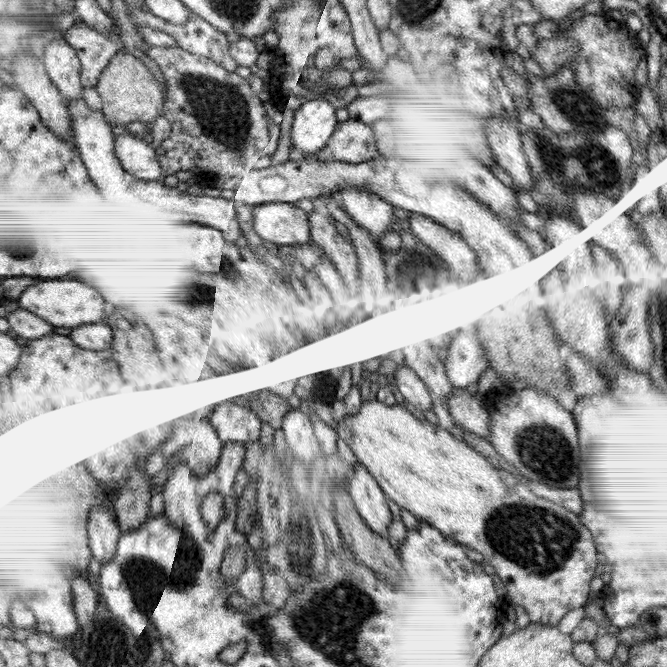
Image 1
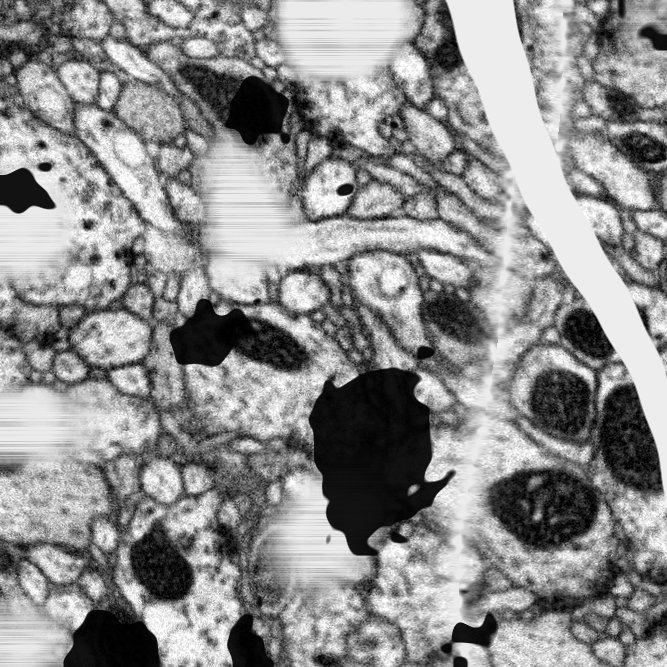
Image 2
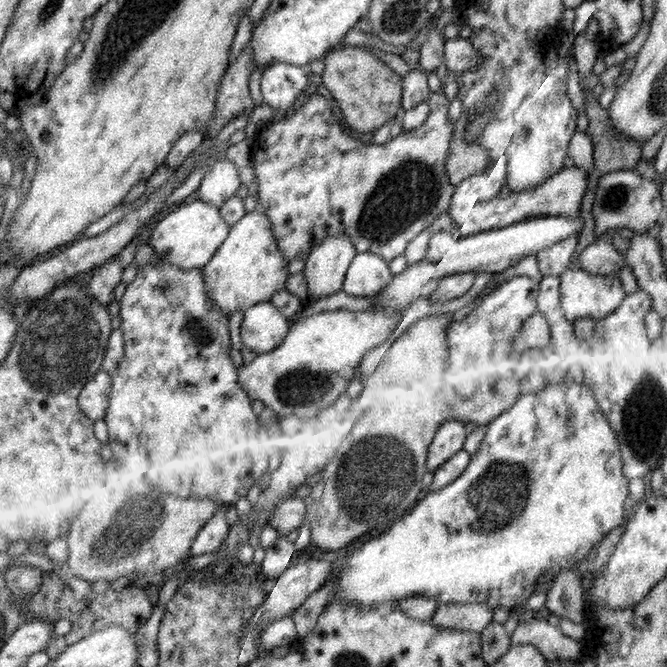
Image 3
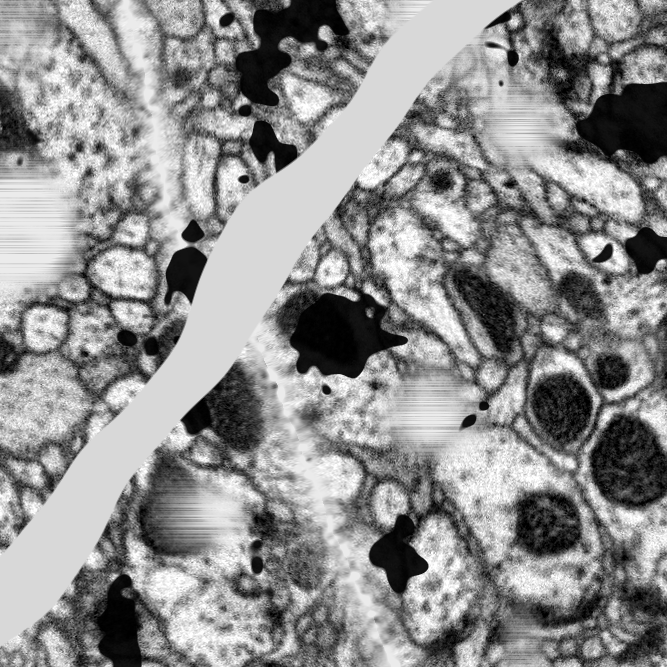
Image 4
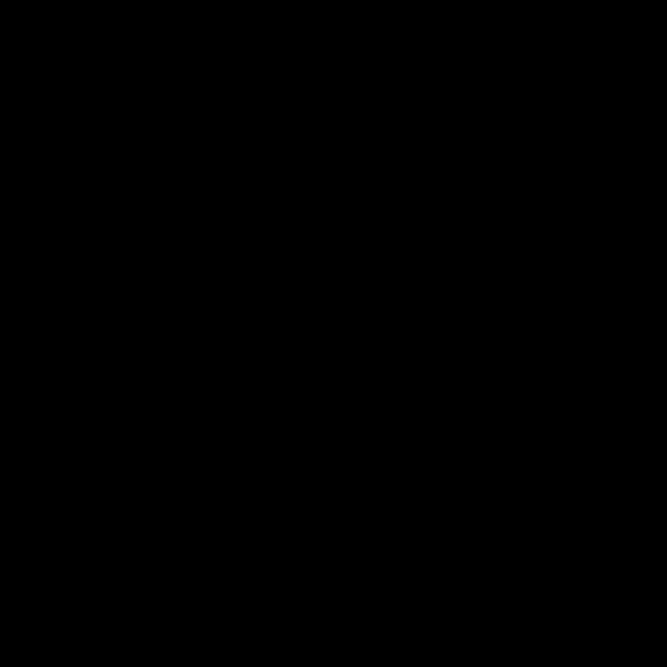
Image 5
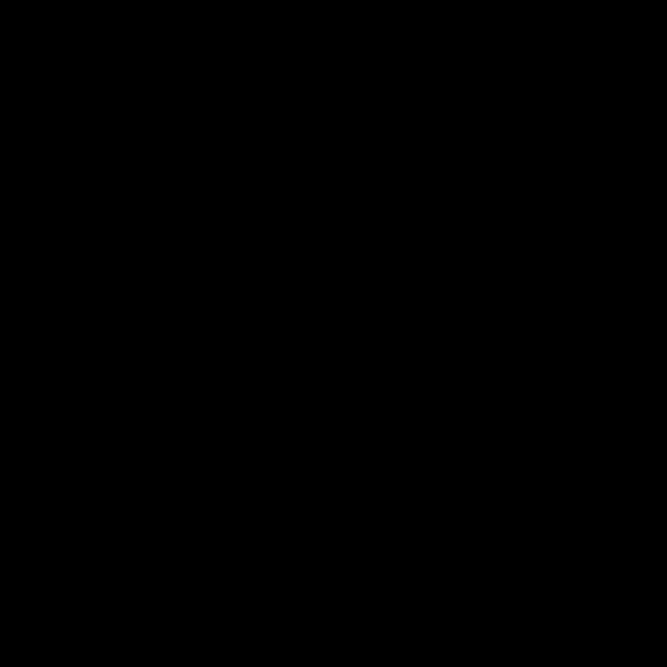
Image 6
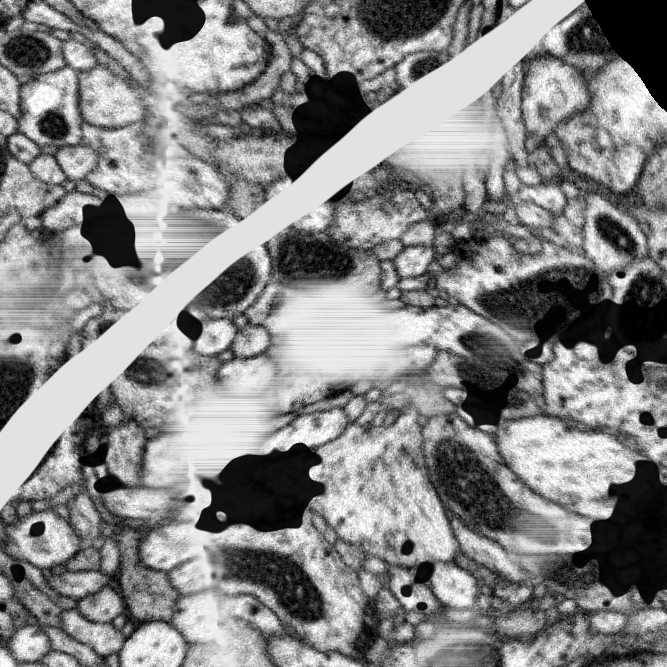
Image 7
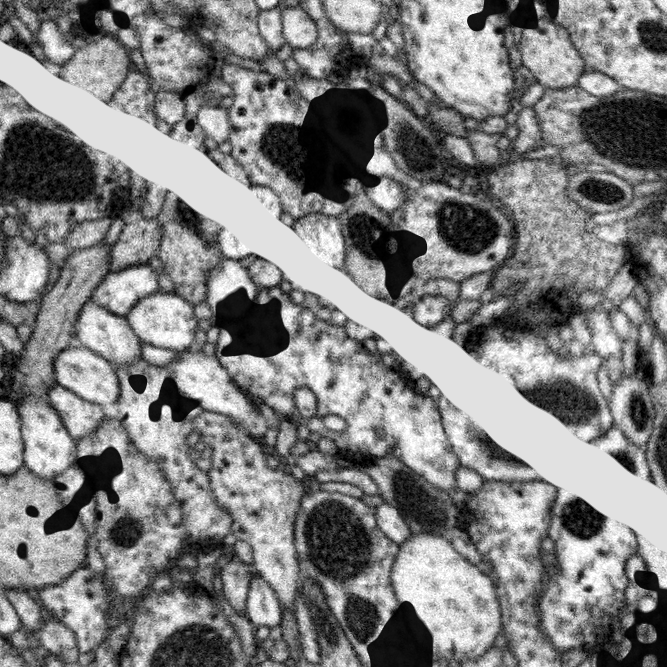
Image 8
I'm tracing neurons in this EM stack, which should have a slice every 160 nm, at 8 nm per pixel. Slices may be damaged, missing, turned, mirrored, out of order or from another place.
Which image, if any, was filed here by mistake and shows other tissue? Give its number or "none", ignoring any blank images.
3

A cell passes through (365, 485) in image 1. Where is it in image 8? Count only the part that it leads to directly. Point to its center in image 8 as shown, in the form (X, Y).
(263, 608)

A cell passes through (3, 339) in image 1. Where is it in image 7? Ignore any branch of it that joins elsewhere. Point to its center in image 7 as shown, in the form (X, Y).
(151, 649)

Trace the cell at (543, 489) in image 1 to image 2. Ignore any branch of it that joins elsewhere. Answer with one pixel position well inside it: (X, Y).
(580, 454)

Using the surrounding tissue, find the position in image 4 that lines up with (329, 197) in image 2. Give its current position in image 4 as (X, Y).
(388, 162)

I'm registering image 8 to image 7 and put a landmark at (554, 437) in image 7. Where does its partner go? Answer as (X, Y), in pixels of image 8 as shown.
(438, 553)

